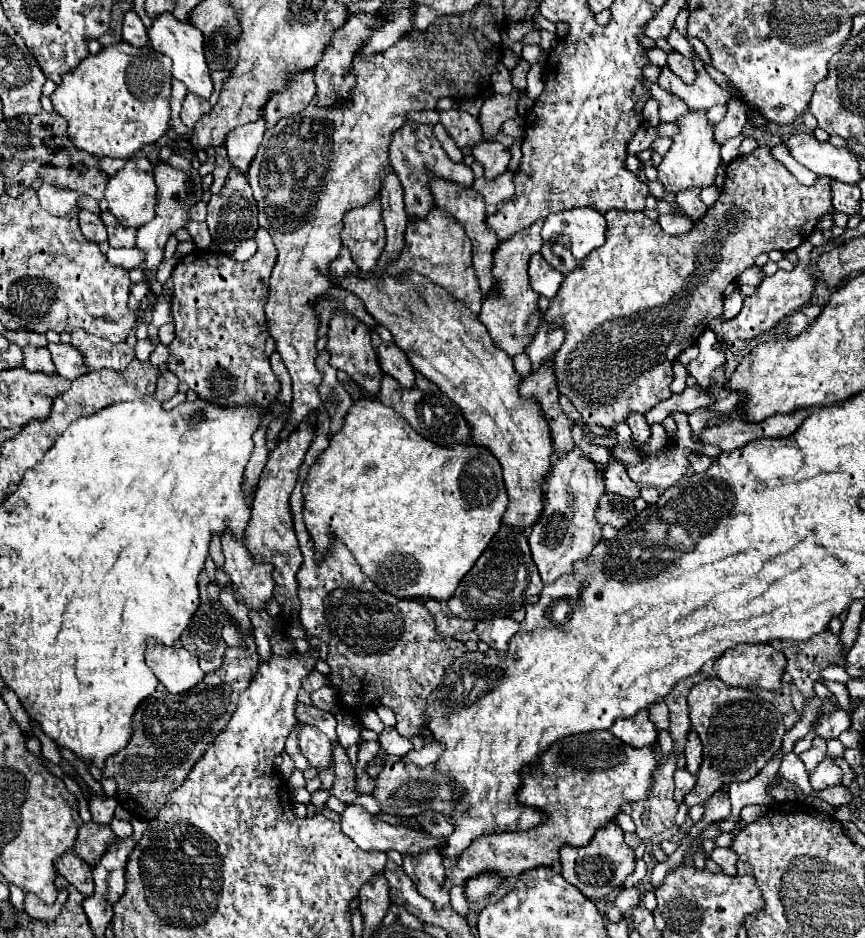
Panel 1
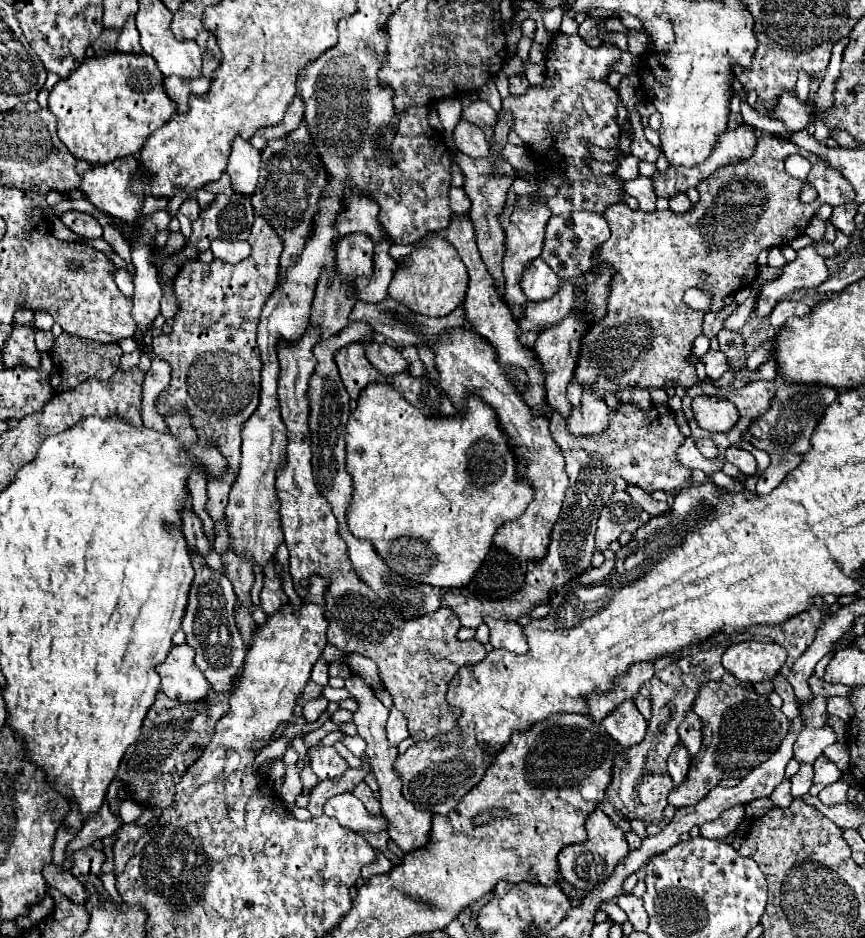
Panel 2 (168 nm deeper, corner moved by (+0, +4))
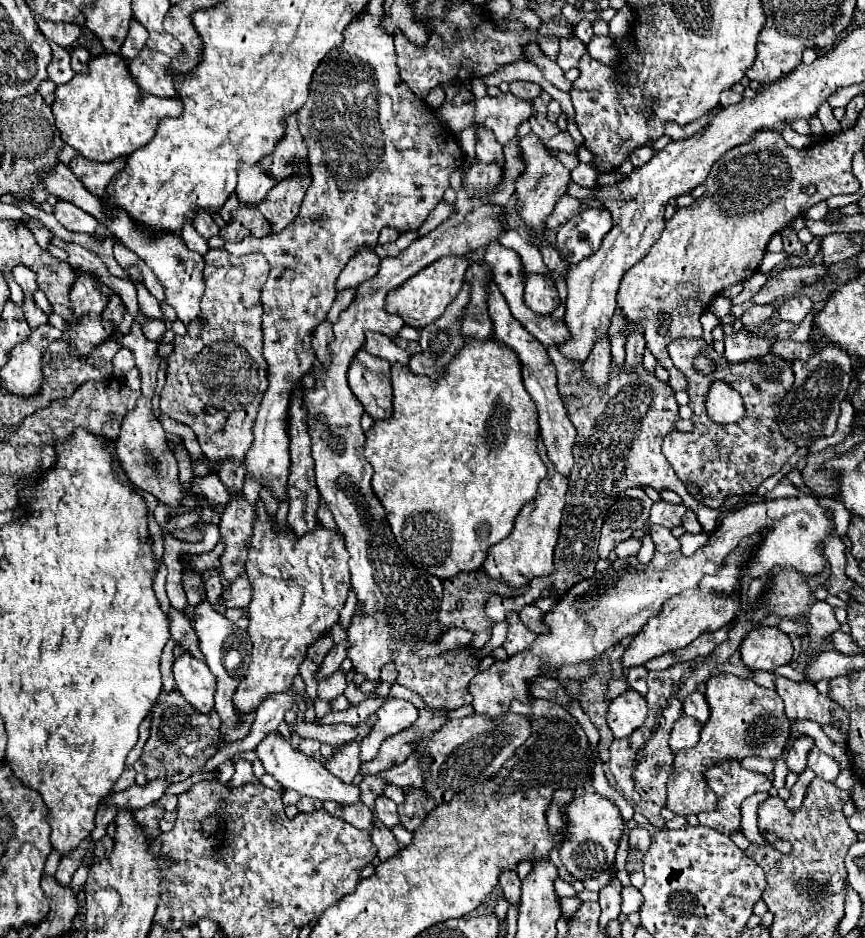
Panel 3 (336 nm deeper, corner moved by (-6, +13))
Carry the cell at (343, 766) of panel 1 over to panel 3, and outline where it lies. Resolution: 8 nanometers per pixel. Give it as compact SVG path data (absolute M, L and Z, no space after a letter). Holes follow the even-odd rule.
M378 795L378 797L376 797L374 815L376 815L376 819L380 819L388 829L390 829L392 825L396 825L396 823L398 823L396 803L394 803L392 799L388 799L386 795Z

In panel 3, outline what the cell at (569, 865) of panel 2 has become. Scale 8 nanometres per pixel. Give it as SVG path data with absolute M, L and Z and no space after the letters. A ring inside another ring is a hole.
M580 791L566 807L566 821L568 821L566 831L568 837L564 837L560 845L560 861L570 871L570 875L574 879L584 881L608 871L614 865L616 849L626 829L618 807L594 791Z

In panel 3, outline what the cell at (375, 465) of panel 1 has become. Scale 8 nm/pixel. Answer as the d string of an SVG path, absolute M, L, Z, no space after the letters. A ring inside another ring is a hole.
M472 341L462 347L460 355L454 357L454 361L448 365L446 377L440 379L438 383L432 383L424 375L414 375L410 373L408 367L402 367L402 365L392 365L390 379L394 389L392 417L374 421L372 429L366 431L366 443L364 443L364 457L374 467L374 477L372 477L374 495L380 499L386 511L386 519L390 523L390 529L396 537L398 547L402 549L406 559L410 559L416 567L428 571L430 575L436 575L438 579L448 579L448 577L456 577L458 573L478 571L488 557L488 549L494 543L502 541L512 531L518 511L522 509L524 503L536 497L538 483L546 477L546 467L536 451L536 433L538 433L536 409L534 409L534 401L530 401L530 395L522 385L518 357L514 357L510 349L502 349L502 345L494 345L492 341Z

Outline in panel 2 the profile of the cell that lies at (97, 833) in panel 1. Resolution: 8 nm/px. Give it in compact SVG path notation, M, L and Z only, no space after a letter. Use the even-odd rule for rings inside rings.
M84 848L78 850L76 854L72 854L74 860L74 868L70 870L74 876L82 876L82 874L90 874L90 876L100 876L102 874L102 864L106 862L106 856L102 850L96 848Z

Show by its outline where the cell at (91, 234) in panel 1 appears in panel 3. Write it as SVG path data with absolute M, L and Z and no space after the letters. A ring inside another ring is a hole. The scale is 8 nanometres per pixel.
M58 201L54 207L54 217L68 229L68 231L80 231L80 233L94 233L98 229L98 221L90 217L86 211L78 209L76 205L70 205L70 201Z

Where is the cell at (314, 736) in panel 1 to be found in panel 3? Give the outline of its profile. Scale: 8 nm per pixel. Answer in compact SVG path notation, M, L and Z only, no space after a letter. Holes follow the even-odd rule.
M356 739L338 747L332 759L324 761L324 767L342 781L352 781L360 771L360 763L360 741Z

